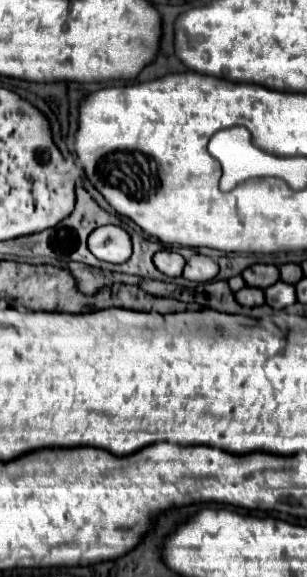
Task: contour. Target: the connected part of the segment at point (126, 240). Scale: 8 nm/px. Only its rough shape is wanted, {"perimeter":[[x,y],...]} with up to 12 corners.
{"perimeter":[[118,225],[98,227],[88,247],[98,259],[124,263],[130,235]]}

